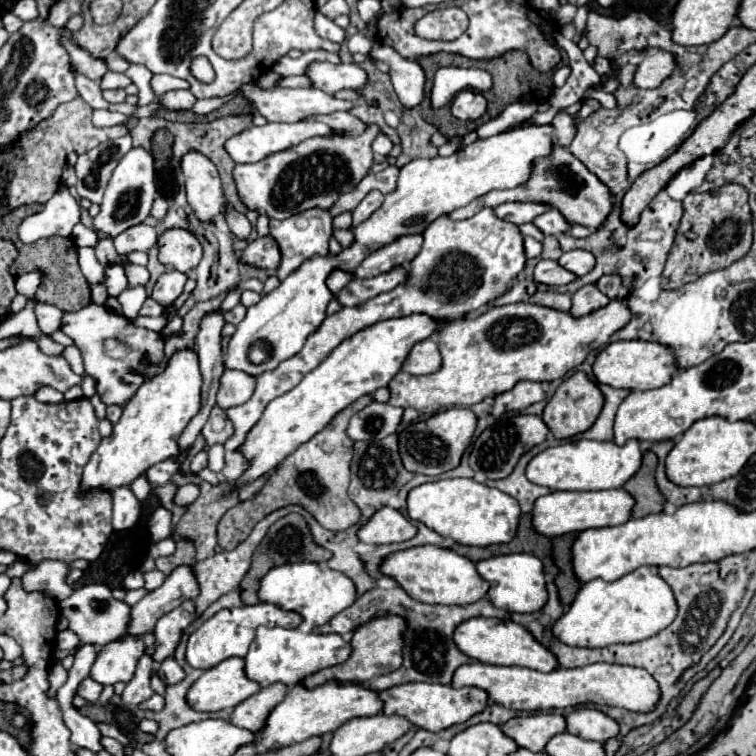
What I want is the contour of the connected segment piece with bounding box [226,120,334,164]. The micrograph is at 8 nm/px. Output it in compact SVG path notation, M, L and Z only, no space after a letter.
M300 120L294 124L268 122L264 126L252 126L242 134L236 134L226 142L226 150L234 162L260 162L274 152L288 150L314 136L332 136L332 128L322 122Z

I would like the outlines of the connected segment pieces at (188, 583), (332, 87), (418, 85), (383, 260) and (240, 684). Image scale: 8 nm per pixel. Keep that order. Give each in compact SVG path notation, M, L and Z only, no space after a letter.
M180 566L180 568L176 568L176 570L166 578L166 582L164 582L160 588L156 588L154 592L148 592L138 604L134 604L134 606L130 608L130 620L128 620L128 630L126 630L126 634L144 640L144 644L146 644L146 654L152 656L152 654L154 654L154 624L158 622L158 618L162 618L166 612L174 610L174 608L180 606L182 602L194 600L196 596L198 596L198 582L194 582L194 574L190 574L190 566Z
M312 62L306 70L312 88L318 88L326 94L334 94L342 88L360 88L368 82L366 72L358 64L330 64L330 62Z
M380 42L374 44L370 52L376 60L384 60L390 66L390 78L392 86L398 94L398 100L404 108L416 108L420 106L424 98L424 72L414 60L402 58L394 48L382 46Z
M420 234L410 236L410 238L398 238L390 246L384 246L382 250L378 250L378 254L370 254L370 258L366 258L362 266L358 266L356 276L372 278L372 276L390 272L396 266L408 266L410 260L420 252L420 248L422 248Z
M228 658L218 666L206 670L188 690L186 700L192 710L216 712L222 708L234 708L242 700L256 694L260 686L246 678L244 660Z

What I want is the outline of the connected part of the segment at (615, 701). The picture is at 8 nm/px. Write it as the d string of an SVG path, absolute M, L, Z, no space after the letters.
M482 662L462 664L450 682L452 688L462 686L476 686L488 694L494 704L506 706L510 710L552 710L552 708L566 708L566 706L580 706L580 704L606 704L618 706L634 712L648 712L656 706L660 698L658 682L644 670L636 666L618 666L618 664L590 664L580 668L556 668L548 674L518 668L518 666L490 666Z

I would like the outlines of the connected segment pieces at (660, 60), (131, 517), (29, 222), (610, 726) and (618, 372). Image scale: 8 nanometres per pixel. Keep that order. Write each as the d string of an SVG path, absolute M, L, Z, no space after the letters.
M648 50L646 58L638 64L634 72L634 86L640 90L658 88L676 68L674 54L664 50Z
M122 486L118 490L112 490L112 498L114 498L114 516L112 516L114 530L120 532L134 528L140 516L140 502L132 494L132 490L128 486Z
M60 186L58 192L44 204L44 210L28 216L18 228L22 242L36 242L40 238L62 236L70 238L72 228L80 222L80 204L74 200L66 186Z
M580 706L566 716L566 732L586 740L606 742L608 738L618 736L618 722L600 710Z
M644 340L610 342L600 350L592 366L592 372L600 384L608 384L612 388L628 388L628 390L660 388L666 382L670 382L676 370L678 368L674 362L674 354L670 354L670 348L658 342L644 342Z

